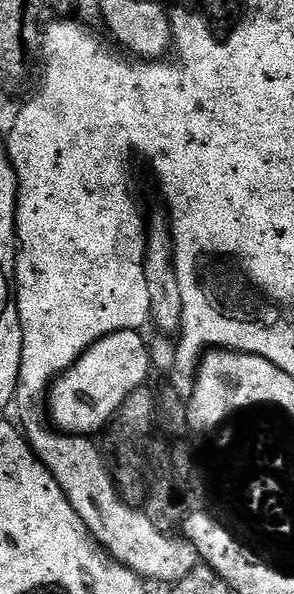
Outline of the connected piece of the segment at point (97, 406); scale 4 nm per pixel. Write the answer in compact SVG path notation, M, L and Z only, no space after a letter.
M138 330L113 332L94 342L61 377L52 382L49 391L50 425L68 436L95 436L98 430L106 431L115 415L123 409L127 397L135 390L144 389L148 385L147 377L152 374L147 338Z

